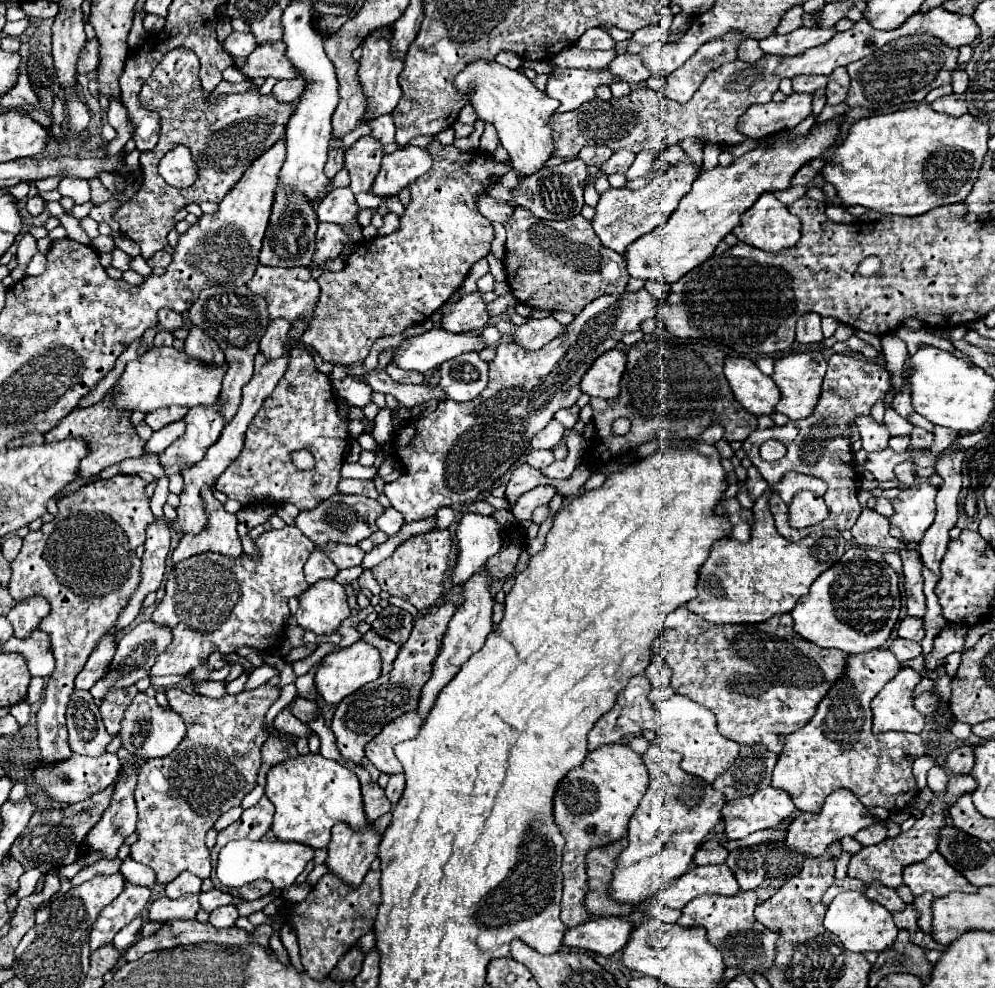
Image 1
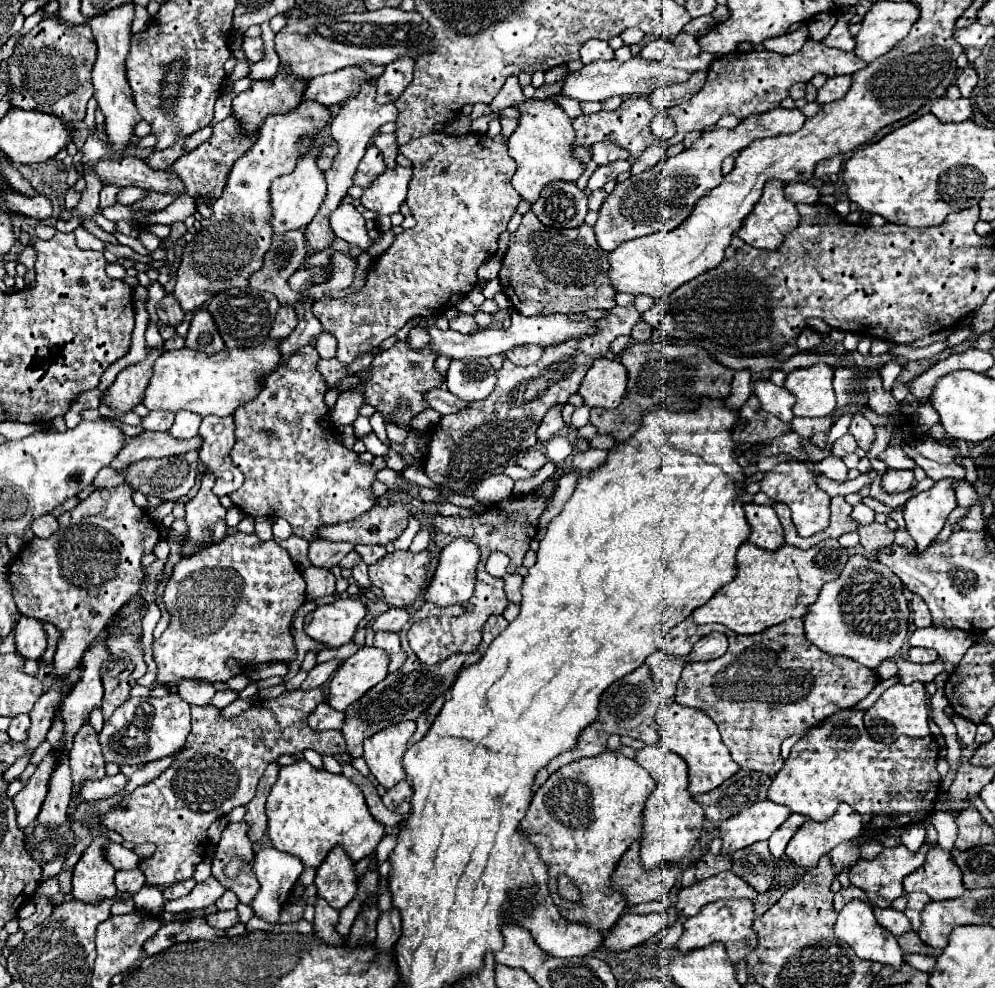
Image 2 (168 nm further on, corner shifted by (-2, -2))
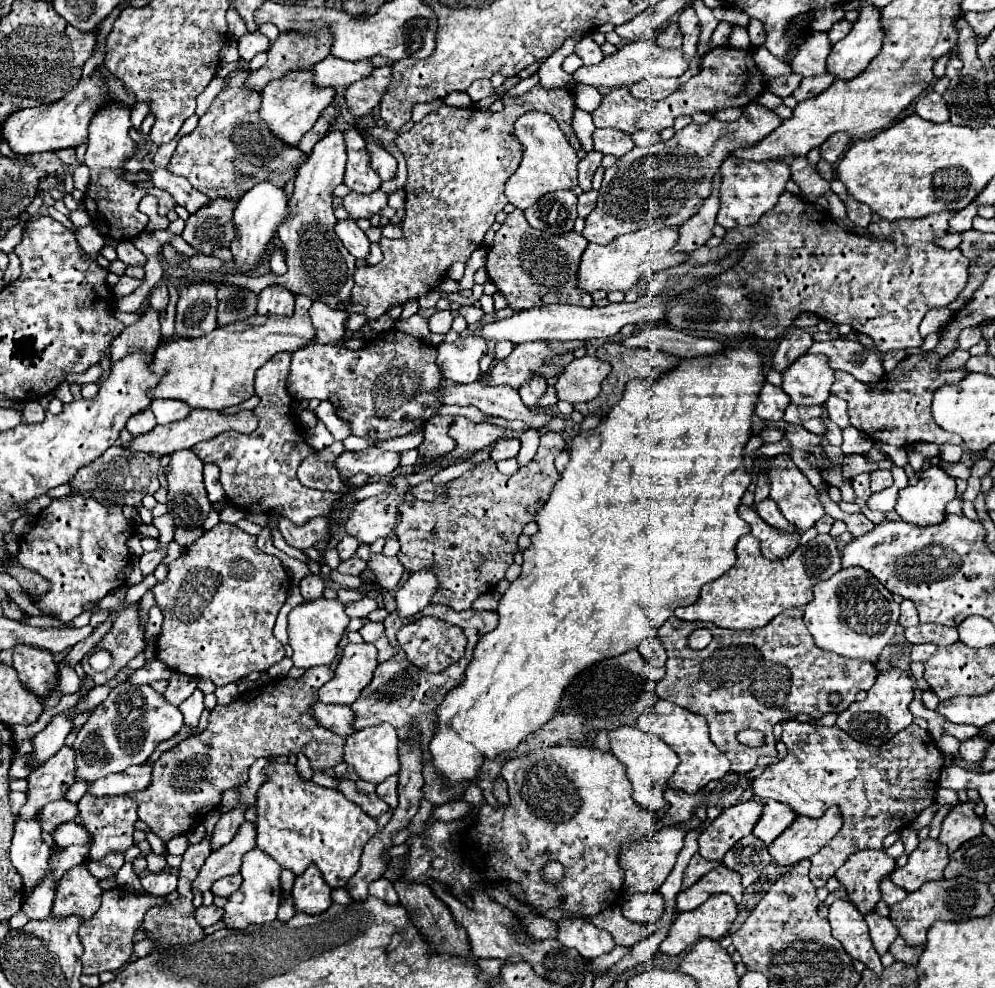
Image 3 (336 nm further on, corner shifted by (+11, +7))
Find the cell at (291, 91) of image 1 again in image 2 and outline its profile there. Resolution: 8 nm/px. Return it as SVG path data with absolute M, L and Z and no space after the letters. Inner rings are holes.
M344 67L336 73L320 75L308 81L304 99L314 99L326 107L344 105L344 101L356 95L356 83L360 83L360 79L372 79L372 77L366 75L360 67Z

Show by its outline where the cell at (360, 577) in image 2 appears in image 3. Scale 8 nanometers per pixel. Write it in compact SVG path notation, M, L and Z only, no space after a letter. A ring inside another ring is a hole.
M345 536L341 542L339 542L339 546L337 546L337 552L339 552L339 558L345 562L345 560L349 560L351 556L355 556L355 552L357 552L357 548L361 546L361 542L359 540L355 540L355 538L351 538L351 536Z

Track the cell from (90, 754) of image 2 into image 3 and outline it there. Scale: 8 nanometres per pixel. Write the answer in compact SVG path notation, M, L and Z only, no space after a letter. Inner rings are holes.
M63 746L55 756L47 760L47 766L39 770L39 774L31 774L29 790L27 790L27 804L21 808L19 818L23 814L31 814L31 810L39 810L49 802L61 800L67 790L75 784L75 750Z

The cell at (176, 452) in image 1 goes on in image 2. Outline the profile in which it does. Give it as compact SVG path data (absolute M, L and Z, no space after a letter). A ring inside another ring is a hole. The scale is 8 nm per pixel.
M190 451L184 455L172 455L164 459L144 459L140 463L132 463L126 469L120 469L118 473L124 473L124 483L132 487L134 491L142 491L146 497L160 497L162 501L178 501L184 497L192 487L196 479L198 467L198 451Z

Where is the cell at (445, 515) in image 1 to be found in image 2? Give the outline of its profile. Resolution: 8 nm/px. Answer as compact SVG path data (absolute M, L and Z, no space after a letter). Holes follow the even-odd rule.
M420 529L418 531L418 535L414 537L414 541L412 541L412 545L410 545L410 551L412 553L420 553L420 551L424 551L428 545L430 545L430 531L428 529Z

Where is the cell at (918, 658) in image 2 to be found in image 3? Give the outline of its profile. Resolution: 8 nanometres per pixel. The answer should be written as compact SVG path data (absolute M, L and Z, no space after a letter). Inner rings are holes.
M913 644L911 646L911 660L913 662L927 662L935 654L937 646L933 644Z

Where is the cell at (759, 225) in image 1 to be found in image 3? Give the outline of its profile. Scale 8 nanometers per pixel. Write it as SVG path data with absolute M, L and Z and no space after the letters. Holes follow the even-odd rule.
M733 157L724 160L721 167L721 192L719 192L719 214L717 224L725 230L733 230L737 226L755 226L759 218L773 210L779 202L779 196L785 192L785 184L791 178L791 168L783 160L771 162L745 162Z

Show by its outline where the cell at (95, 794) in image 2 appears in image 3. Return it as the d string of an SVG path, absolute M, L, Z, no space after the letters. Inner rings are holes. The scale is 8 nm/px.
M129 766L125 772L107 774L89 786L91 796L115 796L143 790L151 784L151 766Z

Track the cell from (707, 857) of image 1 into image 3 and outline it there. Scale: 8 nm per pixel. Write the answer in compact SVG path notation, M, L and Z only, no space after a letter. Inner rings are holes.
M699 852L693 854L693 858L691 858L691 862L689 862L689 866L685 868L685 874L683 874L683 890L689 888L689 886L693 886L703 874L711 872L715 866L717 866L717 862L705 860Z

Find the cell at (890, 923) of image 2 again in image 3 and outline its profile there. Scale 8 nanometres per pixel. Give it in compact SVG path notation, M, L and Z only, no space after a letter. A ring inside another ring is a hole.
M869 912L865 916L865 922L869 926L869 934L871 934L875 950L879 954L885 954L889 950L891 942L897 938L897 928L895 928L893 920L885 918L885 916L879 916L877 912Z

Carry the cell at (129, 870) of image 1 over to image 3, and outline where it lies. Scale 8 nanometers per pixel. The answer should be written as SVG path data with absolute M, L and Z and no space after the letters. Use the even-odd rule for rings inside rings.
M65 822L65 824L59 826L59 830L55 832L53 840L55 840L55 844L61 846L61 848L67 848L67 846L71 846L71 844L81 844L81 846L87 844L87 846L89 846L91 840L93 840L93 836L89 834L89 830L87 830L85 826L79 826L79 824L75 824L75 822Z

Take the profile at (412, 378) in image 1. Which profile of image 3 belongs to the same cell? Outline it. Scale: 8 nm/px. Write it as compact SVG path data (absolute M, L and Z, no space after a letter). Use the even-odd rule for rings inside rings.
M399 330L385 332L359 350L349 350L345 344L309 344L293 352L287 390L293 398L307 400L327 400L335 394L341 404L337 414L353 424L355 436L375 434L375 442L387 440L409 434L441 406L435 390L443 376L435 364L435 354L435 346Z

